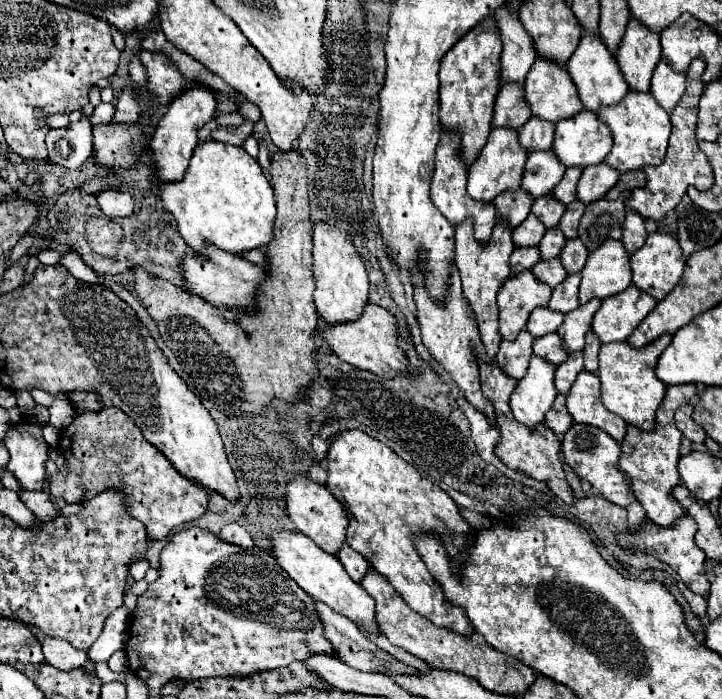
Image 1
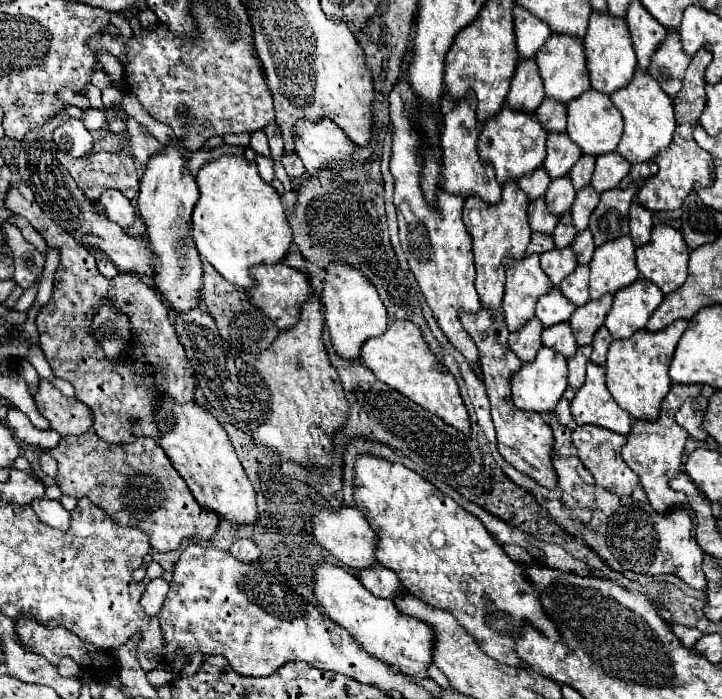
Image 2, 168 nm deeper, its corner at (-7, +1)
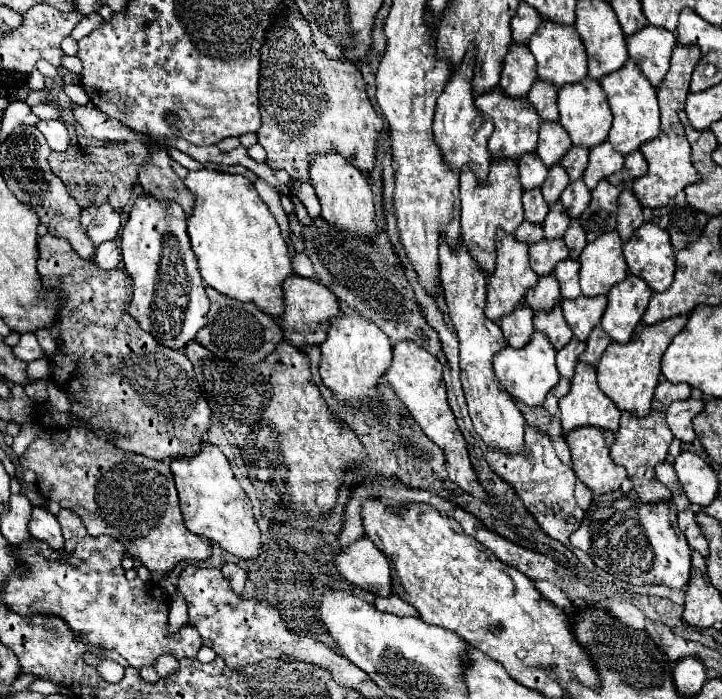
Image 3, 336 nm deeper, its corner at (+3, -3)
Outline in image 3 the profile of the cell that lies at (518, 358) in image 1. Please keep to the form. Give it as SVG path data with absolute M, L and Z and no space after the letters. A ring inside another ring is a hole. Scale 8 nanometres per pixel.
M524 303L520 305L520 311L514 311L512 315L504 315L504 319L500 319L500 329L508 341L510 347L520 349L526 347L534 327L532 327L532 311L528 311L528 307L524 307Z

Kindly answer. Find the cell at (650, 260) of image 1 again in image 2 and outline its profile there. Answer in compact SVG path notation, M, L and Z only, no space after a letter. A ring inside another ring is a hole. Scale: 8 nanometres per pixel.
M656 225L652 229L650 243L636 249L636 267L648 281L656 283L664 295L668 295L670 291L676 291L688 277L688 247L680 231L668 225Z

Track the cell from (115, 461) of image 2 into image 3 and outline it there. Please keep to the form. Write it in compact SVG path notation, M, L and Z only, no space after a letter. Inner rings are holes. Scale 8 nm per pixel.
M72 425L68 429L68 439L64 443L54 443L50 439L36 439L30 443L30 447L22 453L18 459L22 469L32 469L36 473L36 485L38 491L48 499L60 503L64 509L72 509L80 515L84 521L88 533L92 537L98 537L102 533L112 535L120 539L128 551L128 555L138 557L144 567L150 569L152 575L168 575L176 563L184 559L206 559L210 553L210 541L202 539L200 535L194 535L186 529L184 517L180 513L178 505L178 493L174 487L174 477L170 473L170 467L162 461L154 461L142 455L132 455L126 451L120 451L112 447L110 443L104 443L102 439L96 439L92 431Z

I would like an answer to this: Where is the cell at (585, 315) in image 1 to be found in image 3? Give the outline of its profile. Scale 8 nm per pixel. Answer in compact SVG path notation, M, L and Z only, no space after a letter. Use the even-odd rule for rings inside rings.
M580 295L574 301L562 301L560 303L564 319L568 321L574 339L578 341L586 341L590 331L600 323L604 311L606 311L606 297L598 295L598 297L584 297Z

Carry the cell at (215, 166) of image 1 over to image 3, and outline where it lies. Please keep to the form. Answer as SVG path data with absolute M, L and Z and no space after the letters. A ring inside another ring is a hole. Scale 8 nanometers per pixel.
M200 169L200 171L190 171L188 177L184 179L184 185L192 191L194 195L194 211L188 217L188 235L192 249L198 257L198 267L200 275L206 281L206 285L214 287L216 291L238 299L246 303L256 303L260 309L268 311L268 315L282 315L282 289L280 283L292 275L292 265L290 265L290 251L286 247L286 241L280 233L280 227L270 213L268 205L256 195L256 189L252 181L246 175L230 175L222 171L210 171L210 169Z

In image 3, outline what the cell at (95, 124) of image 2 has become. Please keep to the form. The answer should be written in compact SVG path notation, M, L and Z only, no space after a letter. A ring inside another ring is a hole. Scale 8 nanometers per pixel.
M36 105L32 107L32 113L38 115L40 119L62 119L60 109L56 105Z

